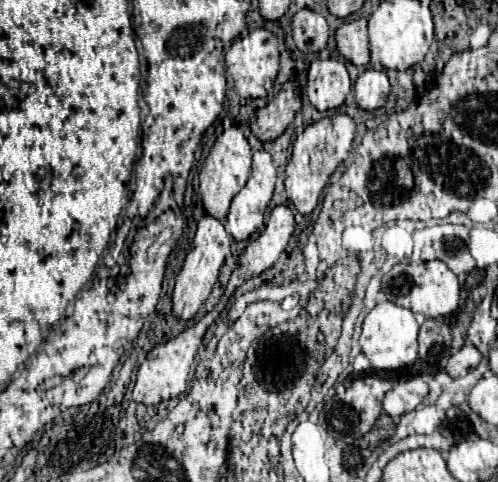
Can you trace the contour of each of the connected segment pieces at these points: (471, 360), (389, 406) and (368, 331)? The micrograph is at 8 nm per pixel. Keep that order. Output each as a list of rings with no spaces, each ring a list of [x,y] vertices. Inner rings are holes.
[[[464,344],[456,354],[450,356],[446,372],[450,376],[464,376],[468,370],[476,368],[480,364],[480,360],[482,360],[480,350],[474,344]]]
[[[420,378],[400,380],[386,396],[384,396],[384,412],[392,418],[398,418],[406,412],[412,412],[428,394],[428,384]]]
[[[380,302],[376,304],[364,318],[362,334],[360,334],[360,346],[366,358],[370,360],[370,366],[376,370],[396,370],[402,366],[410,366],[418,358],[418,330],[420,324],[412,310],[400,308],[392,302]]]

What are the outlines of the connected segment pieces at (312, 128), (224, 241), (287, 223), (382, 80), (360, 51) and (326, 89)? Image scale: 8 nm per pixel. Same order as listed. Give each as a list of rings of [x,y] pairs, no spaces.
[[[348,114],[326,116],[326,118],[310,124],[308,128],[304,128],[302,134],[298,134],[298,138],[294,142],[292,158],[290,158],[288,166],[286,166],[284,184],[286,184],[288,198],[292,200],[292,204],[296,206],[296,210],[300,214],[308,216],[316,208],[328,178],[348,158],[354,134],[356,134],[356,124]]]
[[[202,216],[202,220],[198,222],[196,236],[192,240],[192,250],[188,252],[180,274],[176,276],[176,286],[172,294],[172,312],[176,318],[192,320],[198,314],[198,310],[204,306],[214,284],[218,282],[218,274],[226,260],[226,252],[230,250],[230,244],[232,244],[232,236],[224,230],[224,224],[216,218]]]
[[[276,206],[260,236],[254,238],[240,256],[240,268],[248,270],[250,278],[260,276],[264,270],[268,270],[288,246],[294,226],[296,222],[292,210],[288,206]]]
[[[366,68],[354,84],[356,104],[358,104],[358,108],[368,110],[368,112],[382,108],[388,100],[388,94],[390,94],[388,76],[374,68]]]
[[[358,18],[352,22],[342,24],[336,30],[338,52],[358,68],[366,68],[370,64],[370,50],[366,52],[368,32],[366,32],[366,18]]]
[[[326,58],[314,60],[308,70],[308,100],[320,112],[336,110],[344,104],[352,82],[344,62]]]

